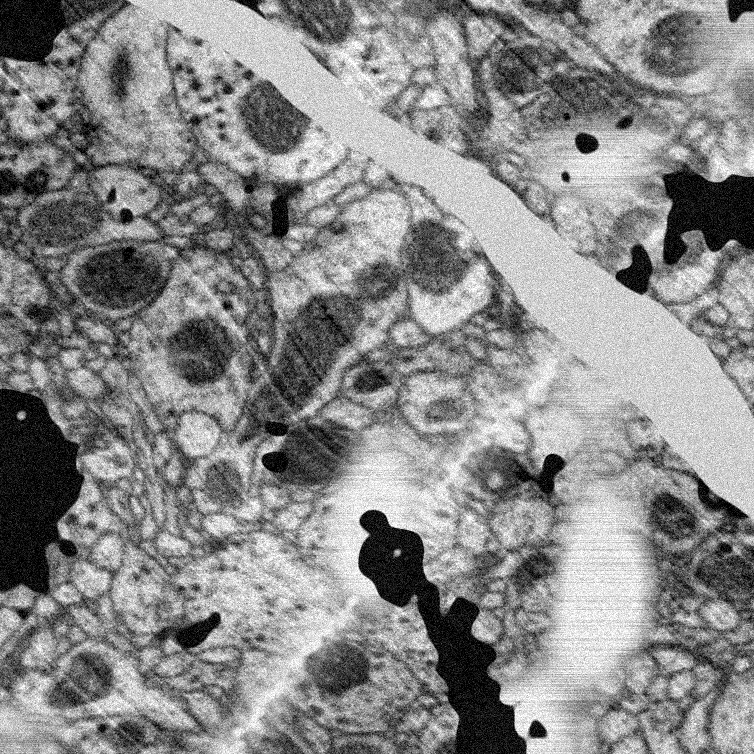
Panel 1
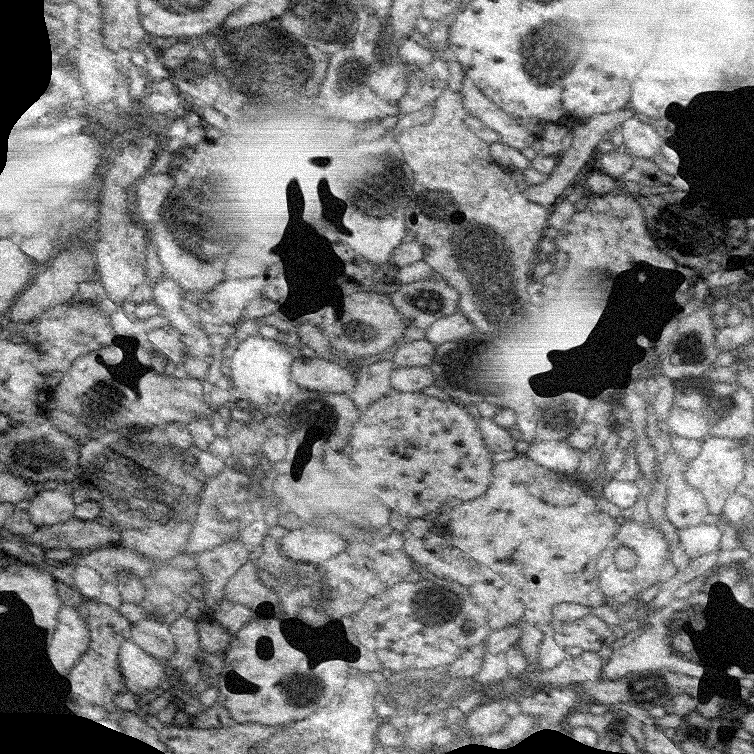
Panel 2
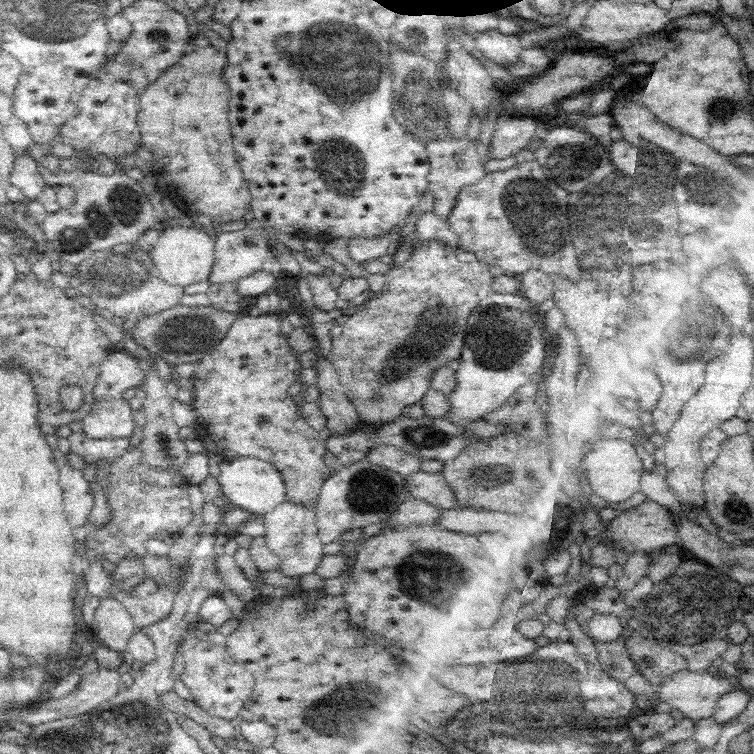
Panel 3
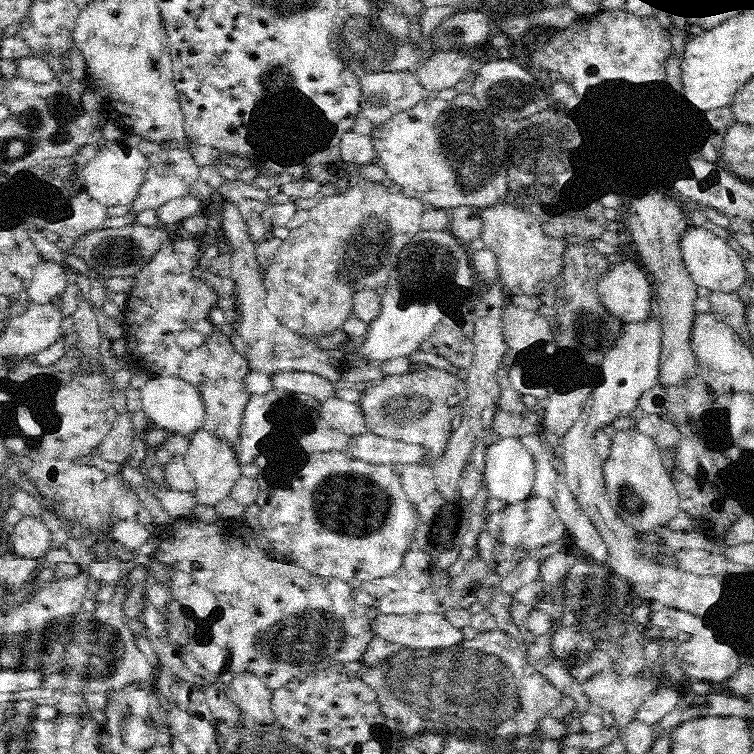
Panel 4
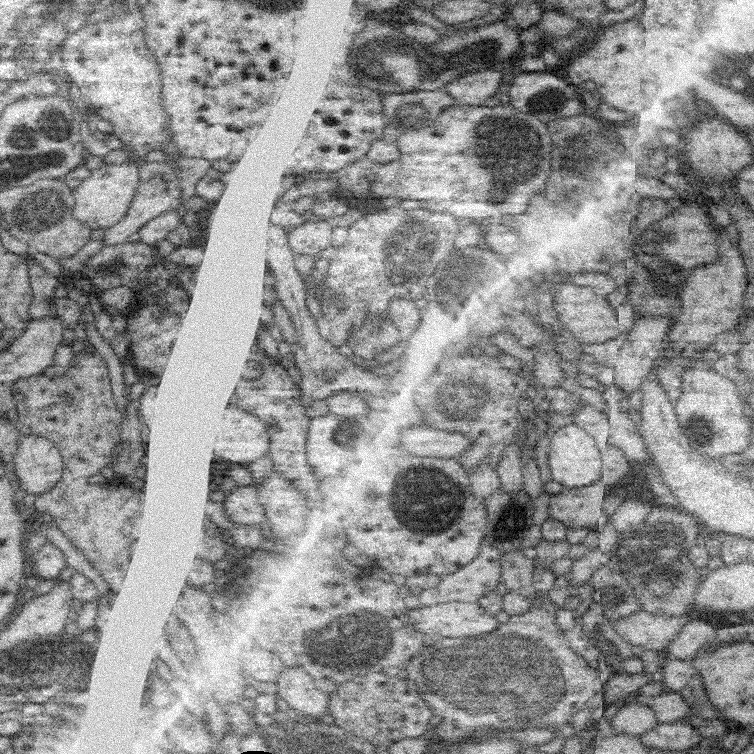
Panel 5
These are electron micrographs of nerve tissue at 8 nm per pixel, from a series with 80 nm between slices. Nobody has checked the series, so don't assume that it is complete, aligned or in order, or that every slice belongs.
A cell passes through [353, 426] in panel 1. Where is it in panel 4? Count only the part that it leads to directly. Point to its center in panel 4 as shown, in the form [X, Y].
[320, 387]

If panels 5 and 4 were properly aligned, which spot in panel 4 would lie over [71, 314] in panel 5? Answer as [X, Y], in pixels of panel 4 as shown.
[75, 295]

